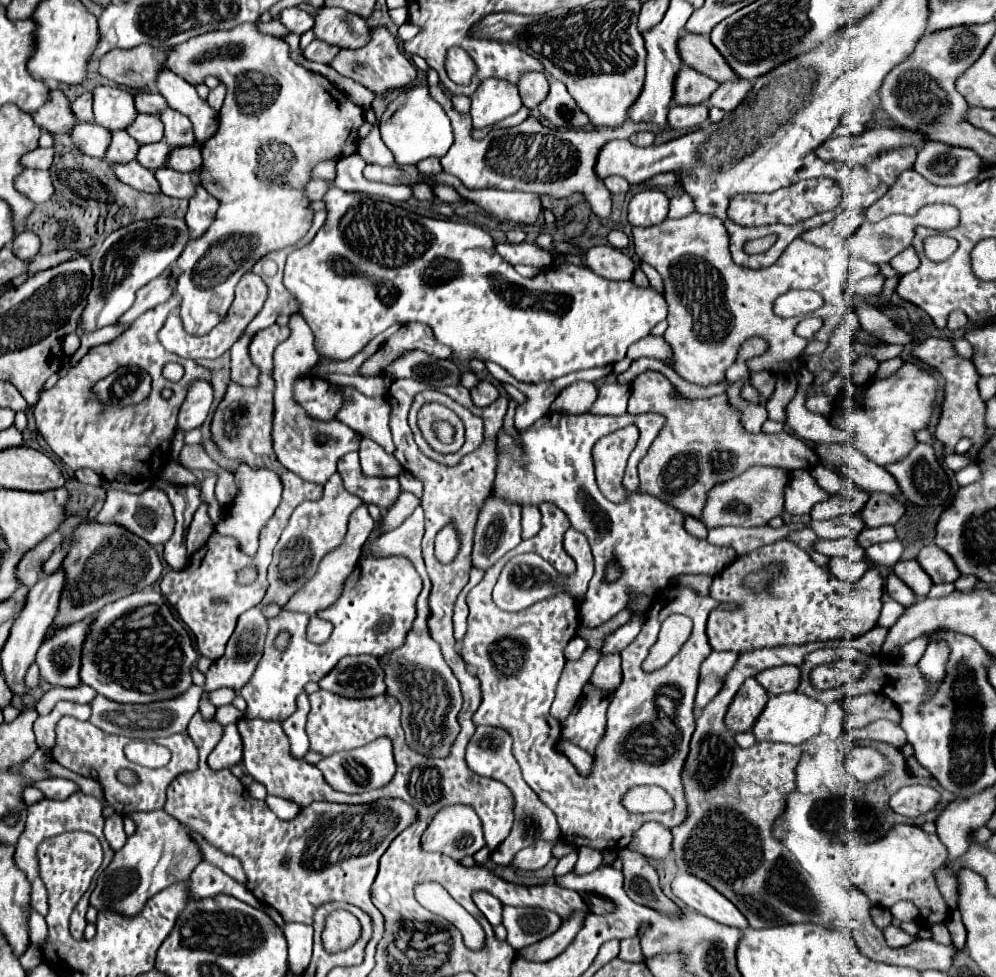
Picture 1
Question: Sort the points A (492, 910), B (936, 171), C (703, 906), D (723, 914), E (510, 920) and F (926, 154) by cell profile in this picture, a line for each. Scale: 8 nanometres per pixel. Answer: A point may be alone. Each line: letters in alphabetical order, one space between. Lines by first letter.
A
B F
C D
E

